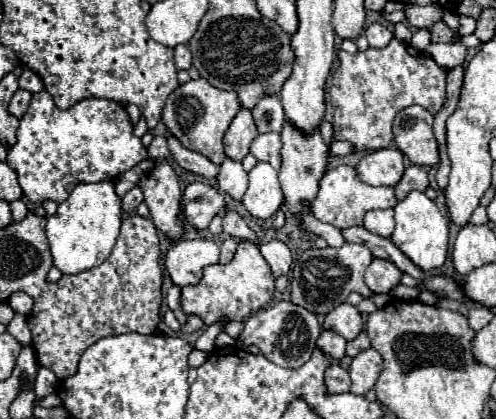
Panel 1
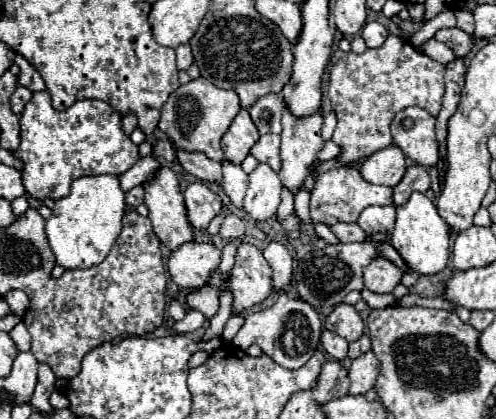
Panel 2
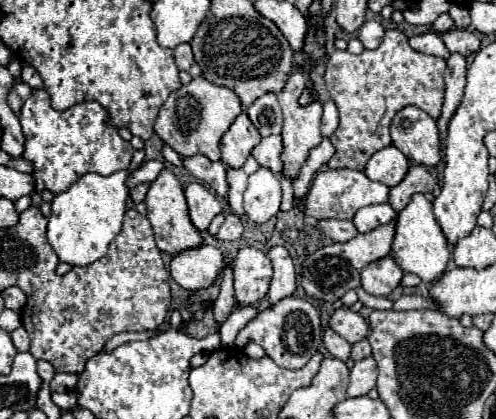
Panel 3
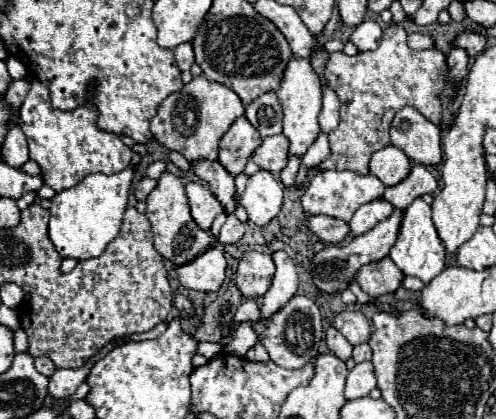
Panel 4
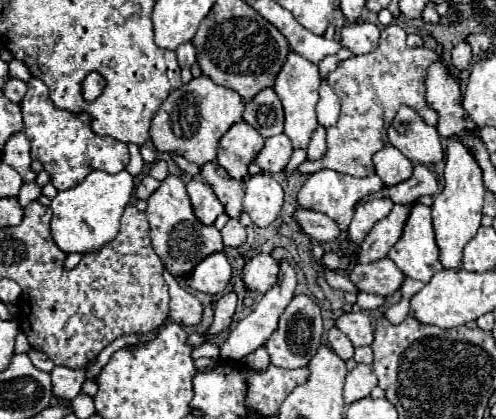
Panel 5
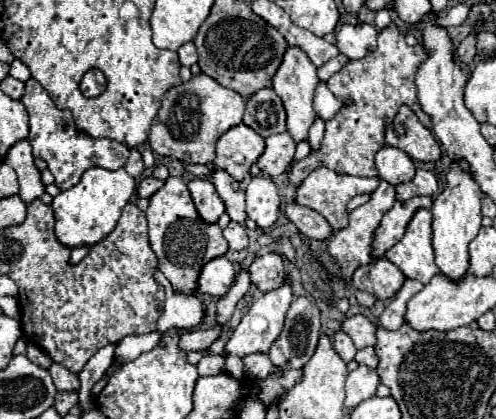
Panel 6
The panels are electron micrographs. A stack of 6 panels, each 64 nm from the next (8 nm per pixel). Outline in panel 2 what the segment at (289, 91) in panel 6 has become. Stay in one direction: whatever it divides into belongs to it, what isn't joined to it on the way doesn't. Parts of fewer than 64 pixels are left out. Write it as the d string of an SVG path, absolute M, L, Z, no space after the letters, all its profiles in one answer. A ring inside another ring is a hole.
M284 108L284 116L282 116L282 146L280 146L280 158L282 158L282 170L280 170L280 180L282 186L286 186L292 194L296 194L300 188L312 192L314 188L314 174L316 174L316 166L318 162L318 152L324 146L324 140L320 138L320 126L322 126L322 116L320 114L312 114L306 116L304 120L294 118L288 108Z

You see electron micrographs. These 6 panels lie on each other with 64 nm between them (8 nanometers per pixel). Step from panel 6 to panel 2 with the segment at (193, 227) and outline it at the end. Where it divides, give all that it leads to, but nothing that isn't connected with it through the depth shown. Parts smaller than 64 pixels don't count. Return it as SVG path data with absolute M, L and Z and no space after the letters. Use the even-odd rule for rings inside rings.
M160 166L154 178L146 180L142 186L146 190L146 206L150 210L148 218L152 220L160 242L170 250L176 250L180 244L194 240L176 174L170 168Z

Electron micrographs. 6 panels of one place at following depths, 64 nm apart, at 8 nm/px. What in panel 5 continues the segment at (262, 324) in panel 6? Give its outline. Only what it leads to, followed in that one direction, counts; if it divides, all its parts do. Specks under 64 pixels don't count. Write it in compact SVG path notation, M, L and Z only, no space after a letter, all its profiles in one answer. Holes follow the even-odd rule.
M282 260L280 262L280 274L278 274L278 282L262 296L262 300L252 308L252 312L240 320L240 324L230 332L230 338L220 346L220 358L224 360L240 360L244 358L246 354L254 352L258 346L266 344L268 336L276 330L276 324L278 324L278 318L280 314L284 312L284 308L290 304L290 300L294 298L294 290L296 290L296 272L294 268L290 266L288 260Z

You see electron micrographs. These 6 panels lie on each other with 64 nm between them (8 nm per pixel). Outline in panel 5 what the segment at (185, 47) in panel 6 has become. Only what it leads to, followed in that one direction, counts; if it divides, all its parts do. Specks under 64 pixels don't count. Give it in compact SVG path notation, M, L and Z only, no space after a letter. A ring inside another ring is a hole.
M186 42L180 48L176 48L176 56L178 56L180 68L190 68L196 62L196 50L194 50L192 42Z

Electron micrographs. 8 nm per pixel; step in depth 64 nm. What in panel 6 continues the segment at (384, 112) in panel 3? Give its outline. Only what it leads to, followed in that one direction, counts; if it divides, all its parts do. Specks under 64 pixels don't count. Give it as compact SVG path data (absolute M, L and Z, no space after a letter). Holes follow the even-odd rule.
M388 26L378 34L378 48L360 60L350 60L340 72L330 76L326 82L330 92L340 100L352 100L350 106L340 108L334 120L326 122L326 134L320 150L310 152L304 160L290 168L290 182L300 184L312 170L326 166L334 168L338 174L350 176L378 176L374 156L384 146L384 130L390 124L402 104L412 108L420 122L430 128L430 116L418 108L416 96L416 72L420 64L428 58L422 44L408 46L404 34L396 26Z

